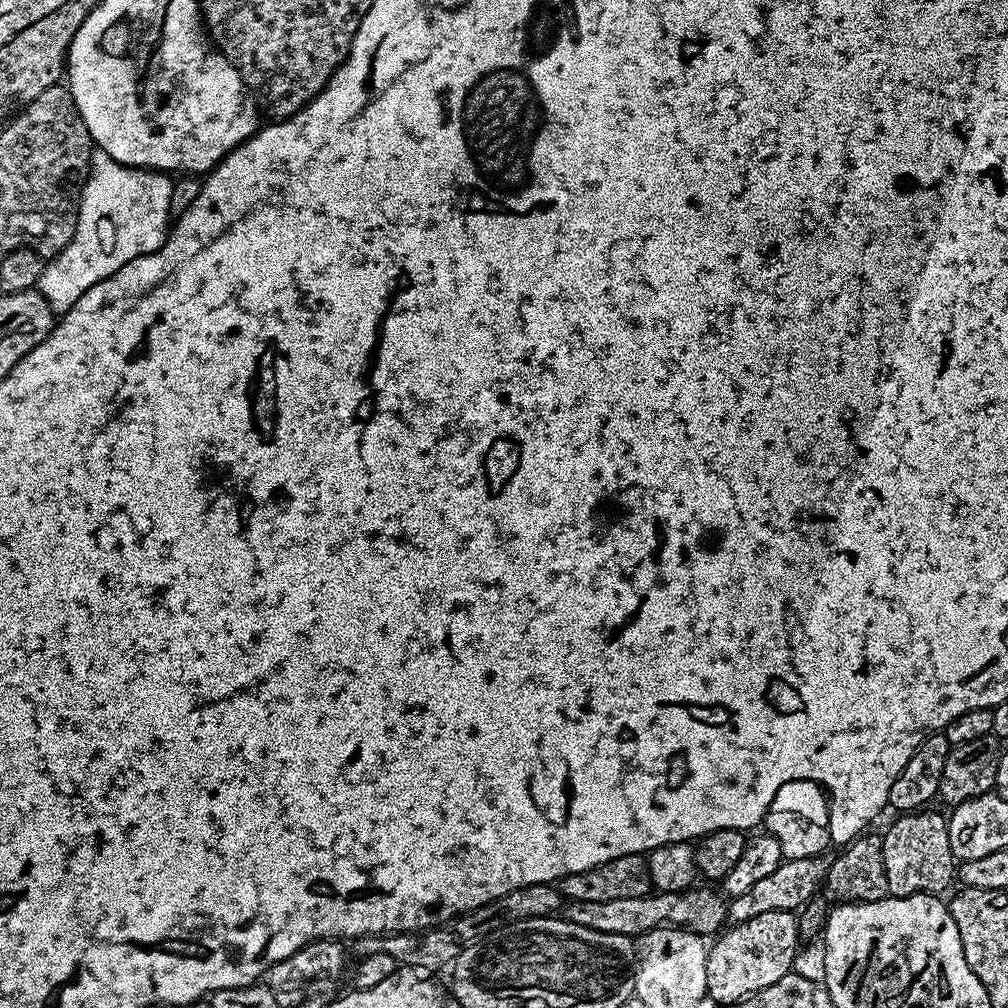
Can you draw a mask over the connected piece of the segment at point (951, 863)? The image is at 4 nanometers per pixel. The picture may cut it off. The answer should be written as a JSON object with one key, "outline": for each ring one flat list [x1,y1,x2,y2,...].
{"outline":[[932,811,897,815,896,821,882,832,882,862,886,866,889,897,903,898,919,892,940,894,957,875,958,861,950,850,947,819]]}

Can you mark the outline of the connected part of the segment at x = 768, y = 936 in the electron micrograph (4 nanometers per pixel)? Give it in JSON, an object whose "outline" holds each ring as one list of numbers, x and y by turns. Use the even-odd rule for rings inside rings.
{"outline":[[767,912,741,924,732,924,716,939,716,945,713,943,709,947,706,962,707,999,731,1006,755,992,766,990,766,986,774,986,778,978,793,971,802,937,796,912]]}

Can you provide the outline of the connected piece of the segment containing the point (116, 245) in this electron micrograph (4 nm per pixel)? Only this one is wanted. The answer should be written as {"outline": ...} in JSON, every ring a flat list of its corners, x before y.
{"outline":[[99,150,92,153,92,164,88,167,88,180,84,183,84,192,80,195,80,213,74,238,58,255,45,263,44,273,38,285,38,291,50,302,53,312,63,314,90,290,102,278,122,270,126,262,139,256,156,252,163,246,170,231,170,194,173,177,167,172,154,172,151,168,131,168,110,154]]}

